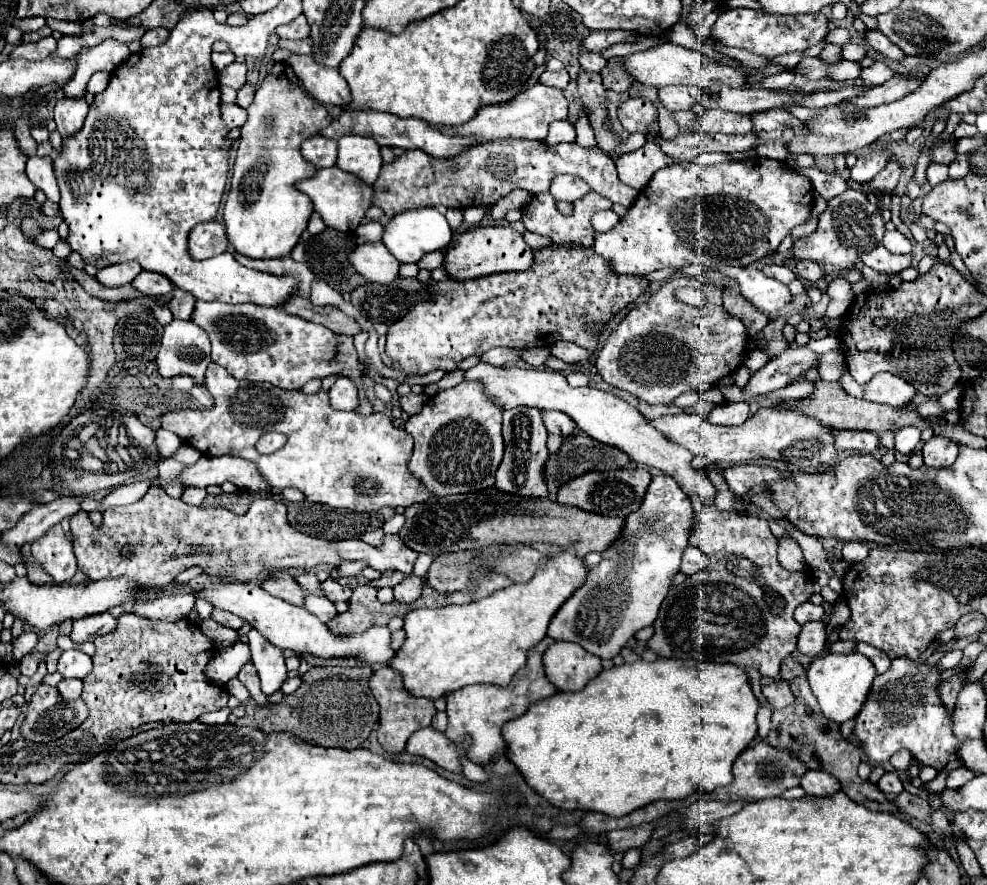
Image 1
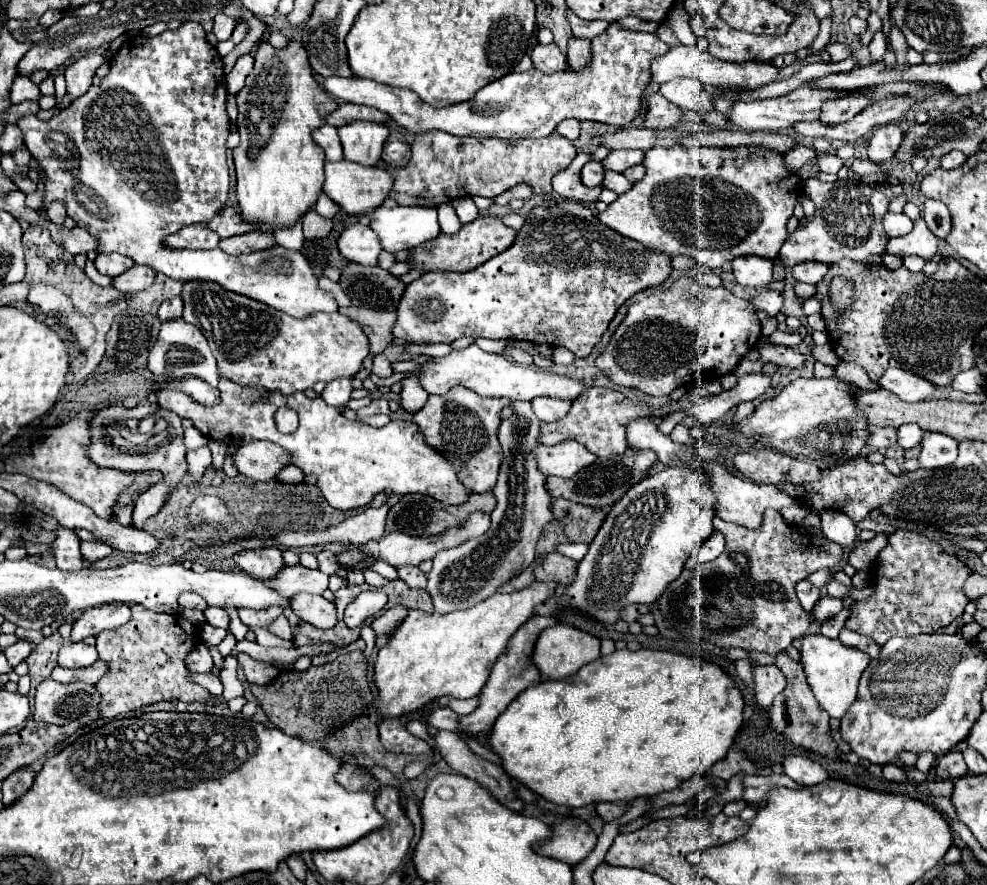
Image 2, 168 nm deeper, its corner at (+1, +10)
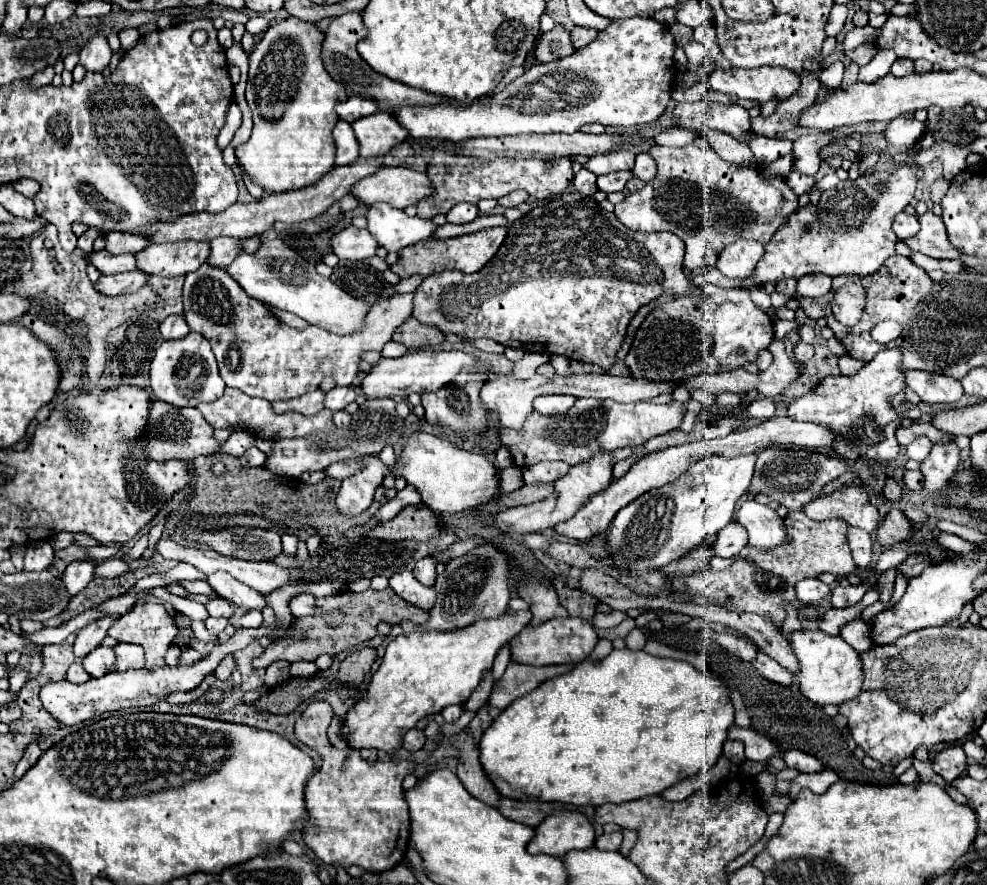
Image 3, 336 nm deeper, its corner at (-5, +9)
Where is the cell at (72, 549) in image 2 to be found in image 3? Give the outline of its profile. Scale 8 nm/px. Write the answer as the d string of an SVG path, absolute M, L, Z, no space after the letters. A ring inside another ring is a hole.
M74 562L70 564L64 574L62 574L62 582L64 582L64 588L70 596L76 596L80 590L86 588L86 584L92 580L92 572L94 572L94 564L96 562Z

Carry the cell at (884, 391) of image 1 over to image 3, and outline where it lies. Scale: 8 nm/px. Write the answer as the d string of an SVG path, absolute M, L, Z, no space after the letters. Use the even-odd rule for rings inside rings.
M908 370L906 372L906 384L926 404L954 404L964 394L960 380L946 376L946 374L936 374L936 372Z

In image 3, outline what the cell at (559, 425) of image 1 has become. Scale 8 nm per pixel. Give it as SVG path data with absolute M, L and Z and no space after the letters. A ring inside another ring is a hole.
M546 394L534 400L534 408L540 414L562 414L574 406L576 398L568 394Z

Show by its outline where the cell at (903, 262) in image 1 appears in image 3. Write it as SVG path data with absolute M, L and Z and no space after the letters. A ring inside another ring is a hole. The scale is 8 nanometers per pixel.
M928 210L926 214L922 214L922 228L916 236L908 238L906 244L912 250L918 250L930 258L958 258L960 250L956 250L948 236L946 236L946 228L940 216L936 216L932 210Z

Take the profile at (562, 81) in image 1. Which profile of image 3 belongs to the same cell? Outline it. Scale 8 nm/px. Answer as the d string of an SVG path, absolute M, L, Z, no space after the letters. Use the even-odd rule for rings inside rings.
M556 24L552 30L548 30L540 36L534 56L538 62L552 62L552 60L570 56L572 52L574 52L574 46L570 40L570 32L566 28L562 28L560 24Z

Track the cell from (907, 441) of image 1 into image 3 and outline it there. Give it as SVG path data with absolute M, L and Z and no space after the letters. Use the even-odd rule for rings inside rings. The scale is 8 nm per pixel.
M920 436L918 440L914 440L914 442L910 442L910 444L906 446L906 454L908 454L912 460L918 460L918 462L922 462L922 460L930 454L930 450L932 450L932 444L930 444L930 440L926 440L924 436Z

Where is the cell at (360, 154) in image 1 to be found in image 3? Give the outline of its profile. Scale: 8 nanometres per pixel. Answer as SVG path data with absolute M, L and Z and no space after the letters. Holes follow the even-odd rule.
M378 110L372 116L352 122L352 128L360 142L360 158L384 156L410 136L396 116L386 110Z

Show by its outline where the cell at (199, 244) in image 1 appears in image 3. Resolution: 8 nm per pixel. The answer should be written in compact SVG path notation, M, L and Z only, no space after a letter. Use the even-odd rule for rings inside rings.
M172 242L172 244L150 244L136 256L136 268L162 278L186 276L198 270L210 254L208 242Z

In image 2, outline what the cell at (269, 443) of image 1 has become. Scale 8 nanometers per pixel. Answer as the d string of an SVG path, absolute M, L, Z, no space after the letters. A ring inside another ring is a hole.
M250 441L240 445L232 453L232 459L238 473L254 481L270 481L282 467L288 465L284 463L284 451L270 441Z

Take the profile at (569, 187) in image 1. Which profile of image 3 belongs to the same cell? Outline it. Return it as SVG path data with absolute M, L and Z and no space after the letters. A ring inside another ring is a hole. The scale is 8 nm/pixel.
M630 170L628 172L604 174L604 176L598 176L598 188L604 192L624 192L626 182L632 178L634 178L634 174Z

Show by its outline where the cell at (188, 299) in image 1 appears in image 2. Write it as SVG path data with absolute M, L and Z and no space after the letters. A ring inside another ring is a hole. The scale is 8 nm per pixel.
M178 295L178 297L172 297L172 299L168 299L168 301L164 301L162 305L160 305L160 309L158 309L158 317L162 319L162 321L168 321L168 319L176 319L176 317L180 317L182 315L182 297Z

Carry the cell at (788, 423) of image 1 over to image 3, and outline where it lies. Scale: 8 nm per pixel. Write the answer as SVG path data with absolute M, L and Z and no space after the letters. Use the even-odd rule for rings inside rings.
M886 348L874 356L872 362L864 364L864 368L854 376L828 376L822 384L792 404L788 404L788 418L800 422L816 422L834 428L842 440L832 446L836 456L852 462L852 468L858 476L868 478L866 466L870 460L880 464L892 462L898 452L896 428L902 424L902 416L894 410L892 400L906 388L906 370L902 366L902 350Z

